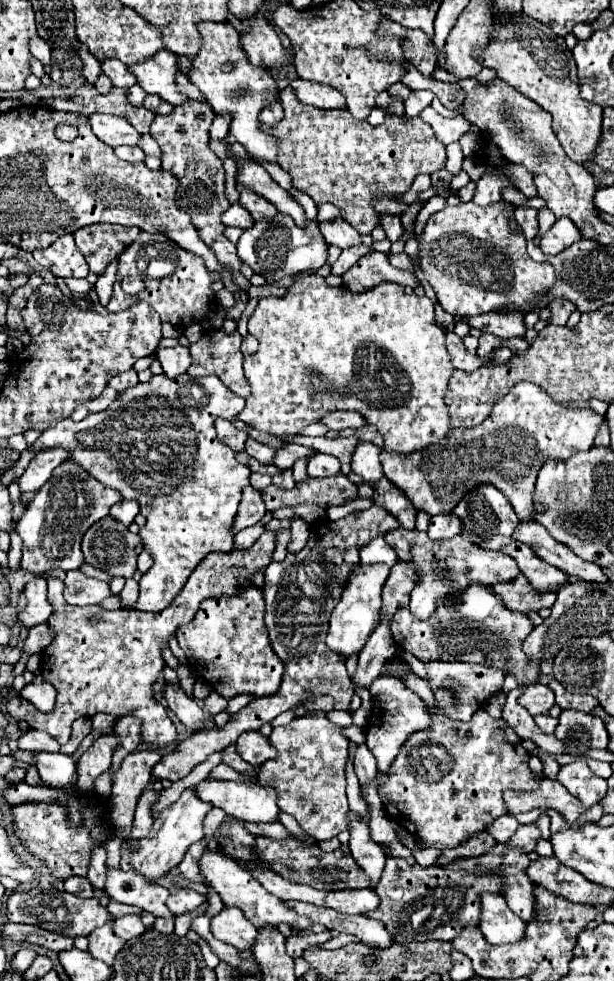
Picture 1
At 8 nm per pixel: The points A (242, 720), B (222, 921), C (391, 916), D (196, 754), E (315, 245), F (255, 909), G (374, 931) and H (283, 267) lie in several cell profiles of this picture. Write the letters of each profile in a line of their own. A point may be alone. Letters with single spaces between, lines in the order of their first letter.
A D
B
C
E H
F
G

